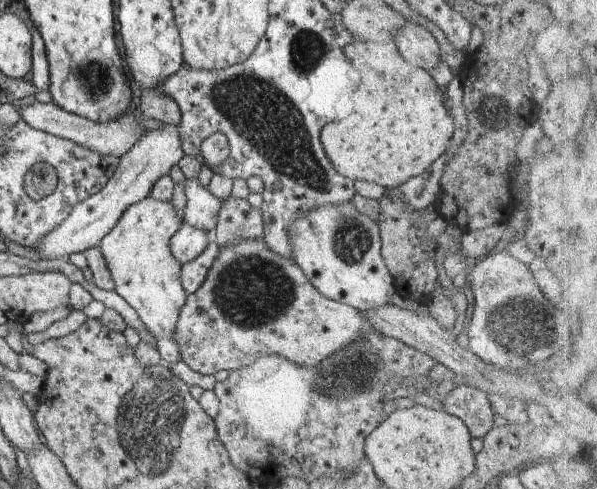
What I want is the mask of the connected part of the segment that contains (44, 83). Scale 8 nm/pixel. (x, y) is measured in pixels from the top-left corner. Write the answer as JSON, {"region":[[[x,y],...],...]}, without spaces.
{"region":[[[24,17],[25,24],[30,30],[33,39],[33,46],[31,49],[31,58],[33,61],[29,80],[36,85],[37,90],[49,91],[50,80],[49,80],[49,63],[47,60],[45,43],[42,39],[41,33],[37,27],[34,27],[33,21],[27,17]]]}

